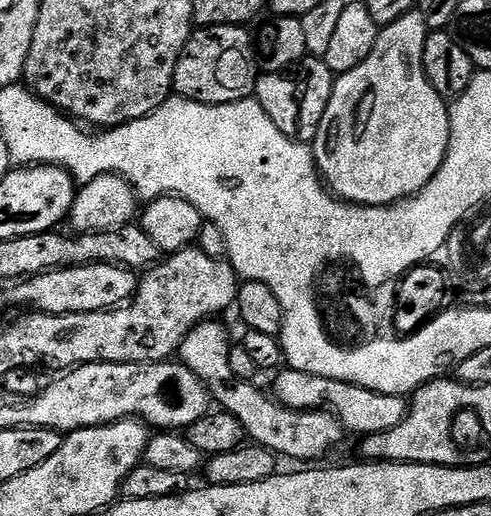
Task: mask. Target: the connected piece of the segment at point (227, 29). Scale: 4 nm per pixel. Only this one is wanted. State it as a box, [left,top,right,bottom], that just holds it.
[173,25,258,105]

